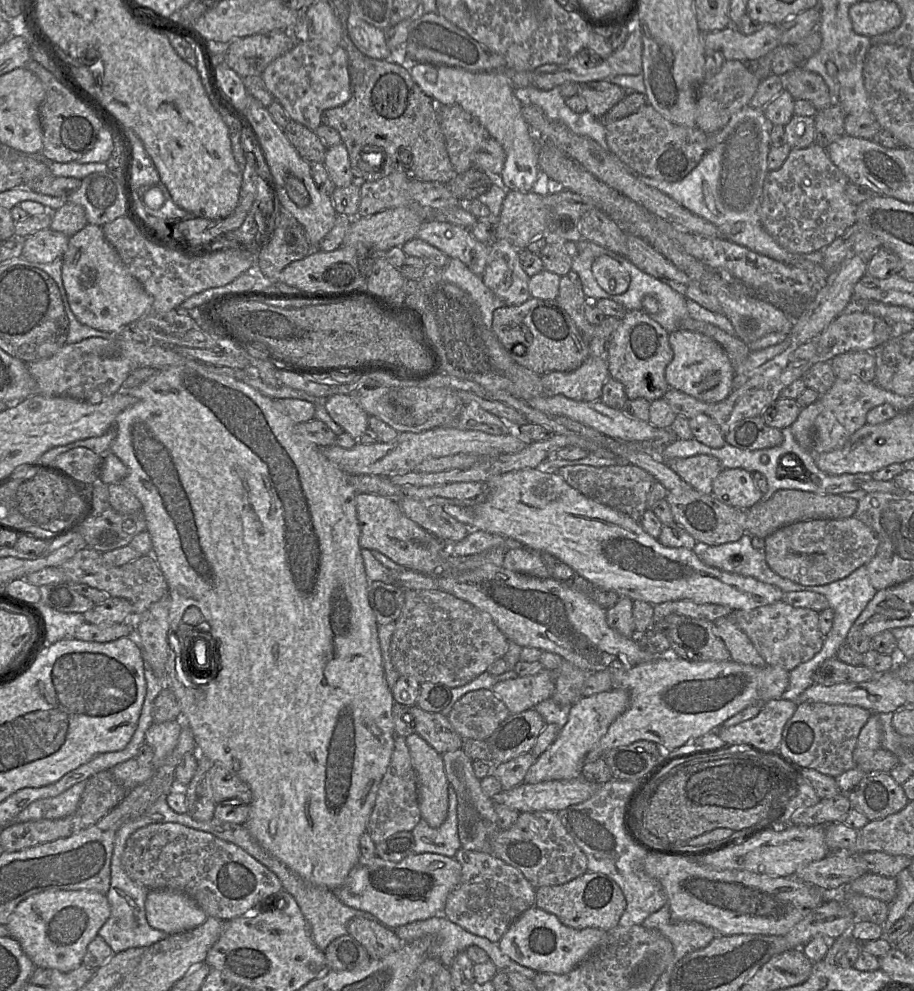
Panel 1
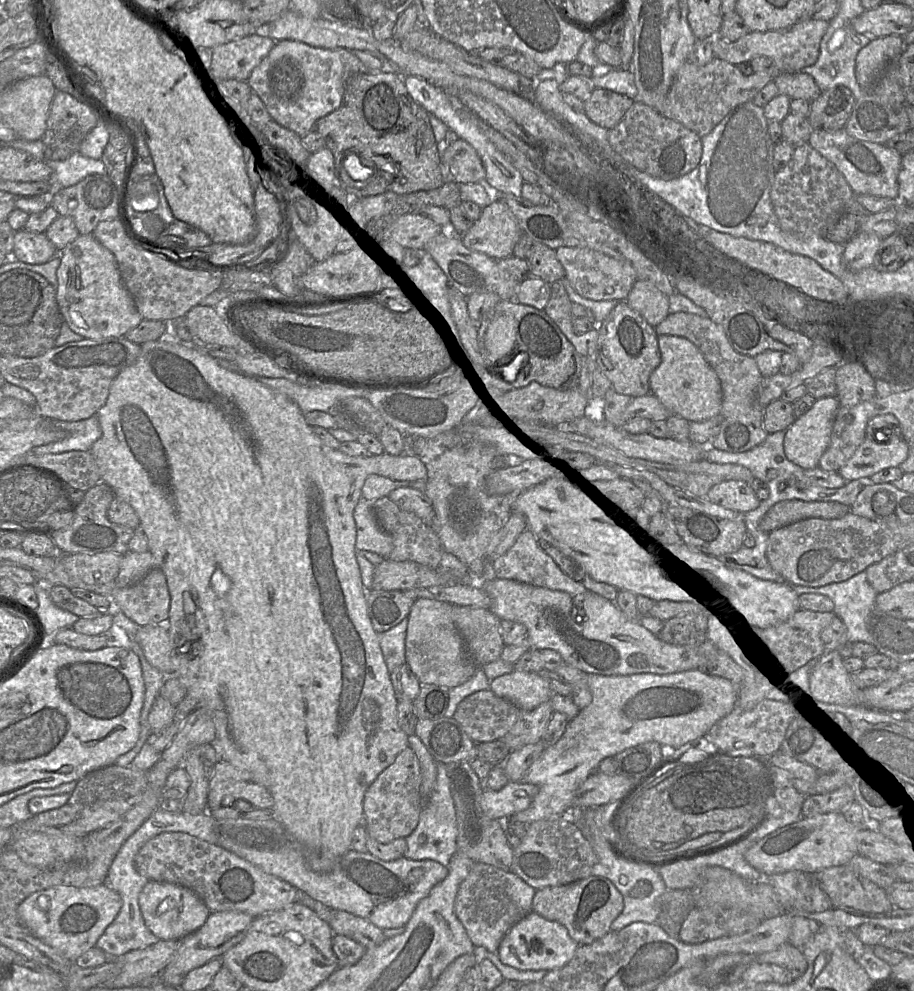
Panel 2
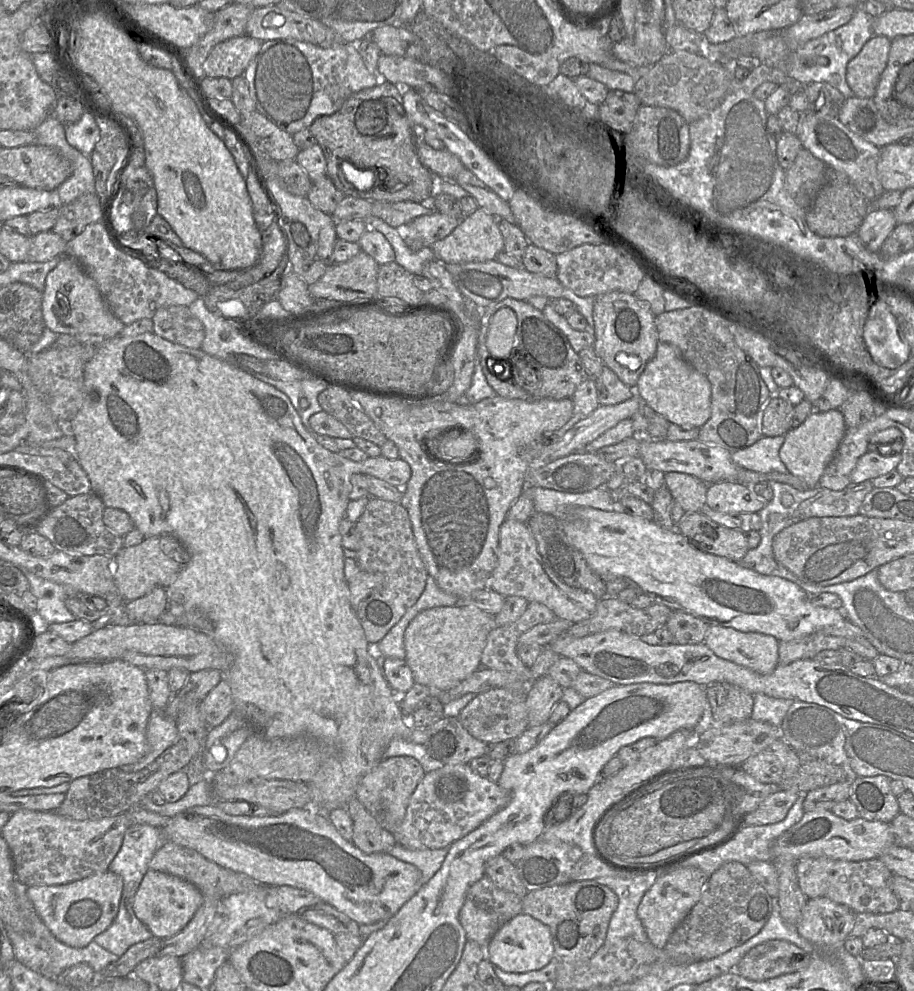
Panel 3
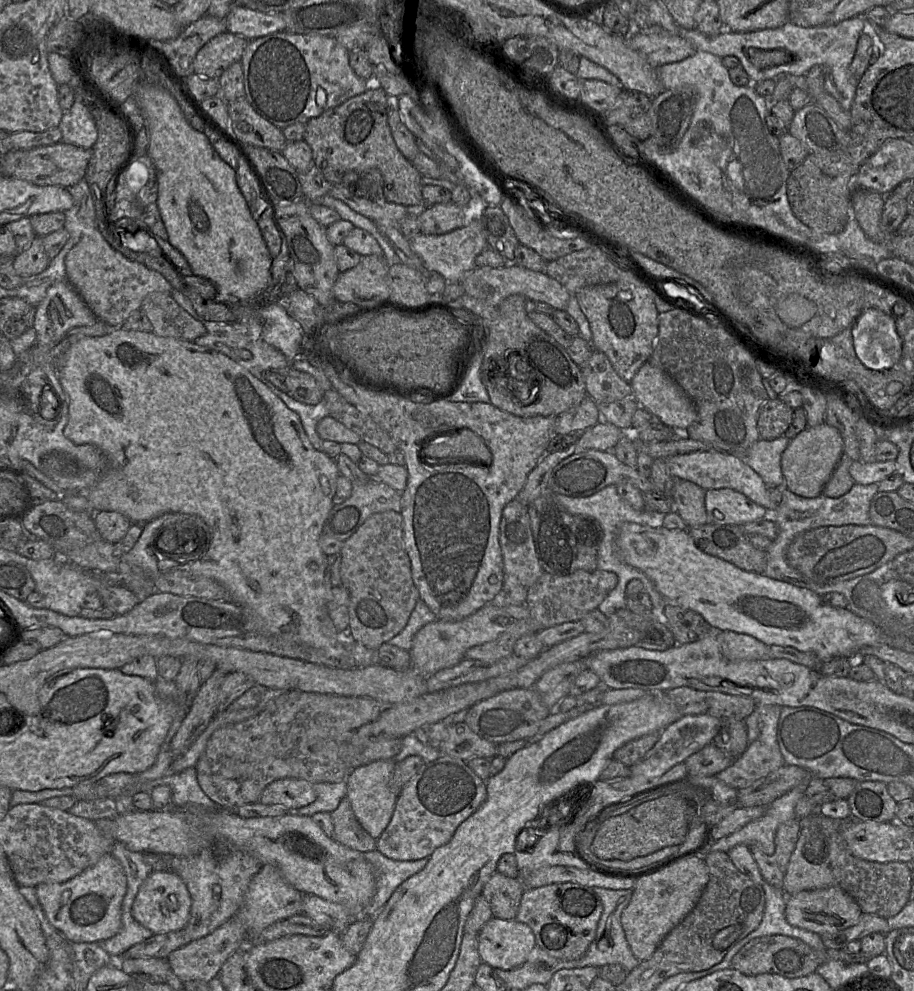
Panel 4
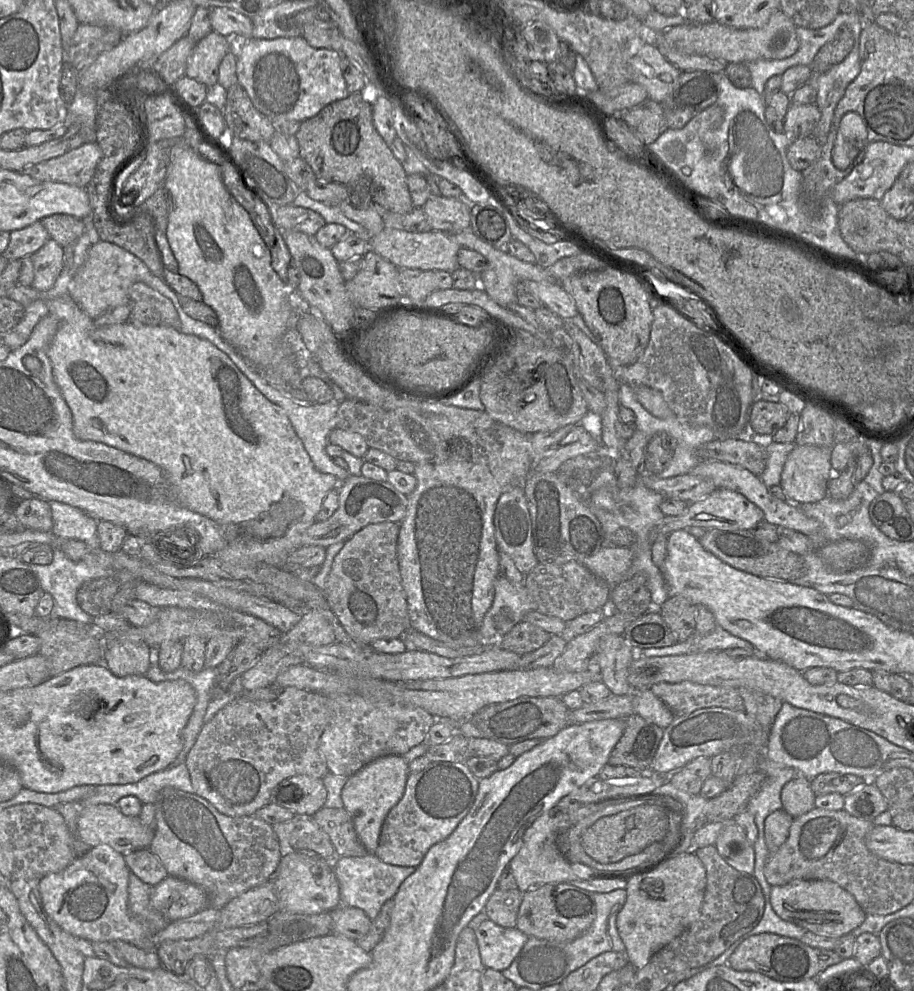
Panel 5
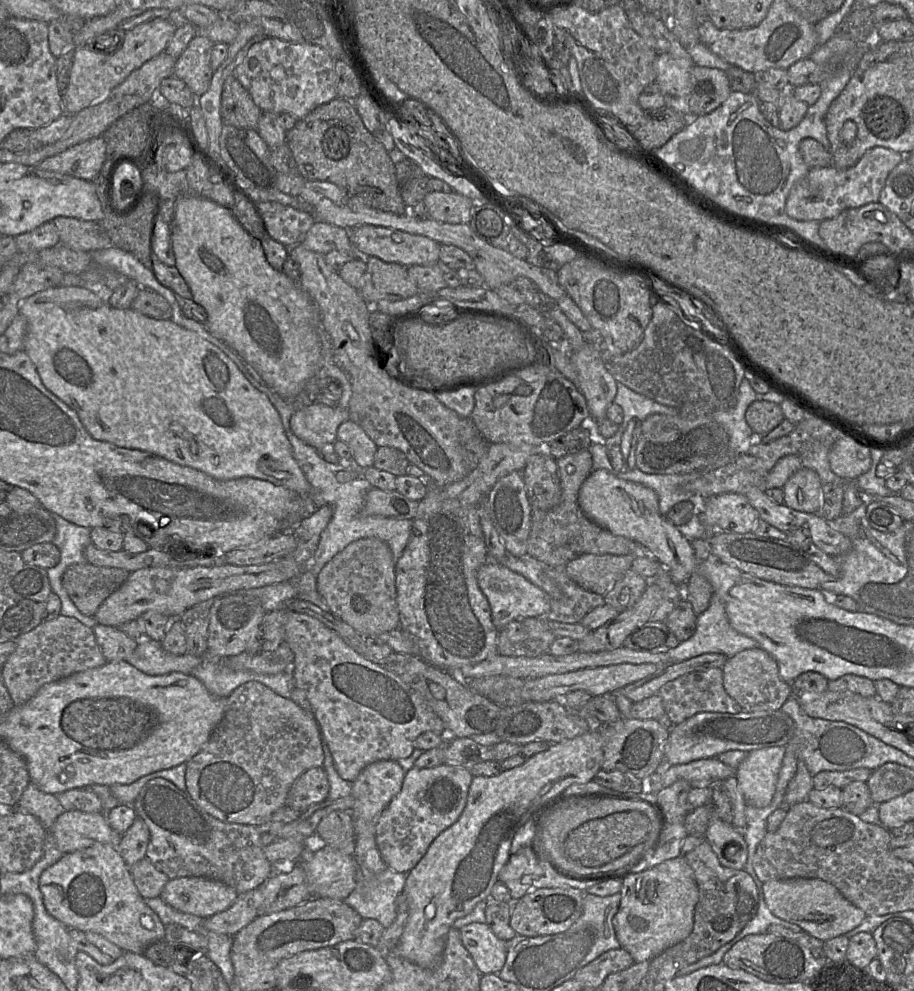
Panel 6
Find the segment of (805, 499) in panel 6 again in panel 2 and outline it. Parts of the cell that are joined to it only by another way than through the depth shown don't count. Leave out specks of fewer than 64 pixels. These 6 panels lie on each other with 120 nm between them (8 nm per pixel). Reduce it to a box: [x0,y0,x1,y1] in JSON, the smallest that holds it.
[784,397,840,470]

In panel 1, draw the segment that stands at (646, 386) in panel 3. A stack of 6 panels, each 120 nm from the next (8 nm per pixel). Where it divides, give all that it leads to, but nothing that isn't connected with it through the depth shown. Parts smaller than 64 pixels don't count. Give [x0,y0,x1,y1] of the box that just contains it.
[665,330,734,403]

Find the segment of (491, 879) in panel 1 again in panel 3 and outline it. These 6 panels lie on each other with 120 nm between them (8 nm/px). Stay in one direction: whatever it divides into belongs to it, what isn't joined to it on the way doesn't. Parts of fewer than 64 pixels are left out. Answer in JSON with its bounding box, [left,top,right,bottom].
[459,874,522,947]

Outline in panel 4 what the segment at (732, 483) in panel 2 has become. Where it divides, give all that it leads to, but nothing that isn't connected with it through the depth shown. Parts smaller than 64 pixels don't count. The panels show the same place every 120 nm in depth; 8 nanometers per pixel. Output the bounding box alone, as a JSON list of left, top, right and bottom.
[706,488,768,525]

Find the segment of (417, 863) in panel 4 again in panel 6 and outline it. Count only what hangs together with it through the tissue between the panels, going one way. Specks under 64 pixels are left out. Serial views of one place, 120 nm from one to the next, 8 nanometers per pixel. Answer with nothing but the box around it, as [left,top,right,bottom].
[345,867,407,928]

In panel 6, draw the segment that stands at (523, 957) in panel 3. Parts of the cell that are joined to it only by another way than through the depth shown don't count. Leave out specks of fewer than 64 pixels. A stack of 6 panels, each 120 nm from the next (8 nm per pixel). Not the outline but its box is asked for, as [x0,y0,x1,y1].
[459,922,507,974]

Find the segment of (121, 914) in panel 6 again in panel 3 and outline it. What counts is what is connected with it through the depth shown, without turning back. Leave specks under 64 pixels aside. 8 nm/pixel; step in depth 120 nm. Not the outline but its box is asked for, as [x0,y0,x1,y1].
[26,870,123,948]

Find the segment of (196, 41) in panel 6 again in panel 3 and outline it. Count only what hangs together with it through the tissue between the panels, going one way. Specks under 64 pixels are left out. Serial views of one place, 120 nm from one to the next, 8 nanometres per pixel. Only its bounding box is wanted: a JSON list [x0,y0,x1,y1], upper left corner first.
[203,34,262,80]

